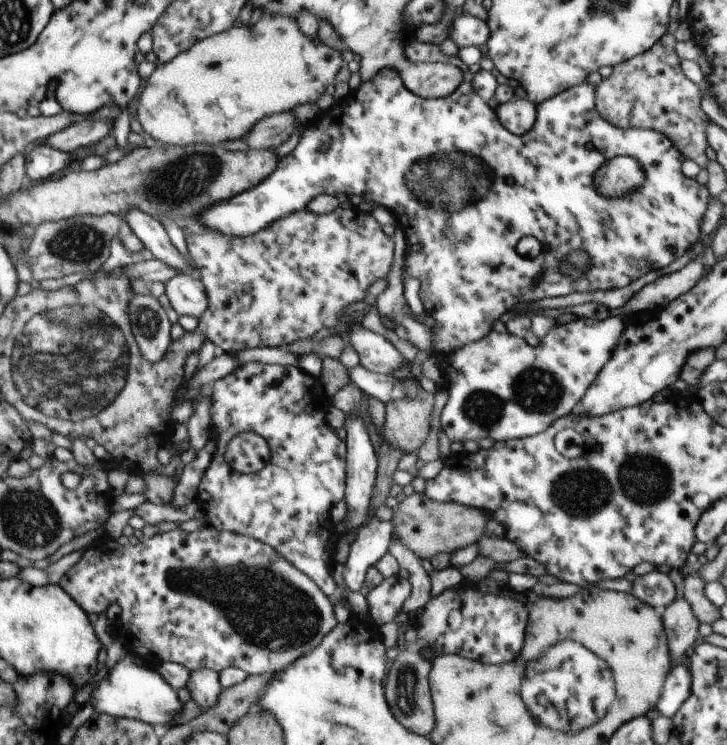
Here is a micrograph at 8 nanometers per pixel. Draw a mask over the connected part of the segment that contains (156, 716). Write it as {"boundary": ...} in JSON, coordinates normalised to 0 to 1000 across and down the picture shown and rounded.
{"boundary":[[[176,875],[166,882],[158,891],[157,897],[149,905],[147,911],[139,914],[127,926],[124,940],[129,945],[131,956],[151,958],[157,962],[177,962],[194,965],[195,968],[208,970],[217,979],[231,979],[243,974],[248,960],[253,956],[256,944],[249,944],[243,925],[228,914],[223,905],[213,897],[204,894],[184,893],[182,889],[184,877]]]}

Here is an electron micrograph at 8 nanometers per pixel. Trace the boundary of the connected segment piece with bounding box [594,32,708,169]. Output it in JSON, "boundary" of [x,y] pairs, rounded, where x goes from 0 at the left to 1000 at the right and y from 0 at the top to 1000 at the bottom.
{"boundary":[[[916,43],[912,51],[904,54],[898,62],[872,75],[860,83],[843,87],[840,98],[832,105],[827,105],[825,110],[817,115],[818,118],[818,144],[825,156],[850,173],[893,173],[912,183],[919,183],[920,188],[942,208],[944,213],[952,215],[964,227],[972,221],[970,212],[970,169],[972,166],[972,156],[967,153],[967,148],[961,145],[961,118],[956,115],[950,107],[942,105],[942,99],[934,91],[934,78],[926,67],[928,62],[928,51]]]}

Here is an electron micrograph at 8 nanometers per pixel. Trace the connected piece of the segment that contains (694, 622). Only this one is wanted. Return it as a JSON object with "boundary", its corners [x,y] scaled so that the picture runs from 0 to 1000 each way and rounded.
{"boundary":[[[942,801],[928,803],[908,824],[916,848],[922,885],[931,891],[941,886],[955,867],[953,862],[959,859],[959,840],[963,835]]]}

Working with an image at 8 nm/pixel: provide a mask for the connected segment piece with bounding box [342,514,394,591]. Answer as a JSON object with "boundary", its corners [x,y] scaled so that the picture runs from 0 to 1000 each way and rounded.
{"boundary":[[[514,690],[502,703],[492,706],[470,769],[473,784],[481,793],[494,792],[505,774],[506,762],[534,741],[541,718],[539,701],[521,698]]]}

